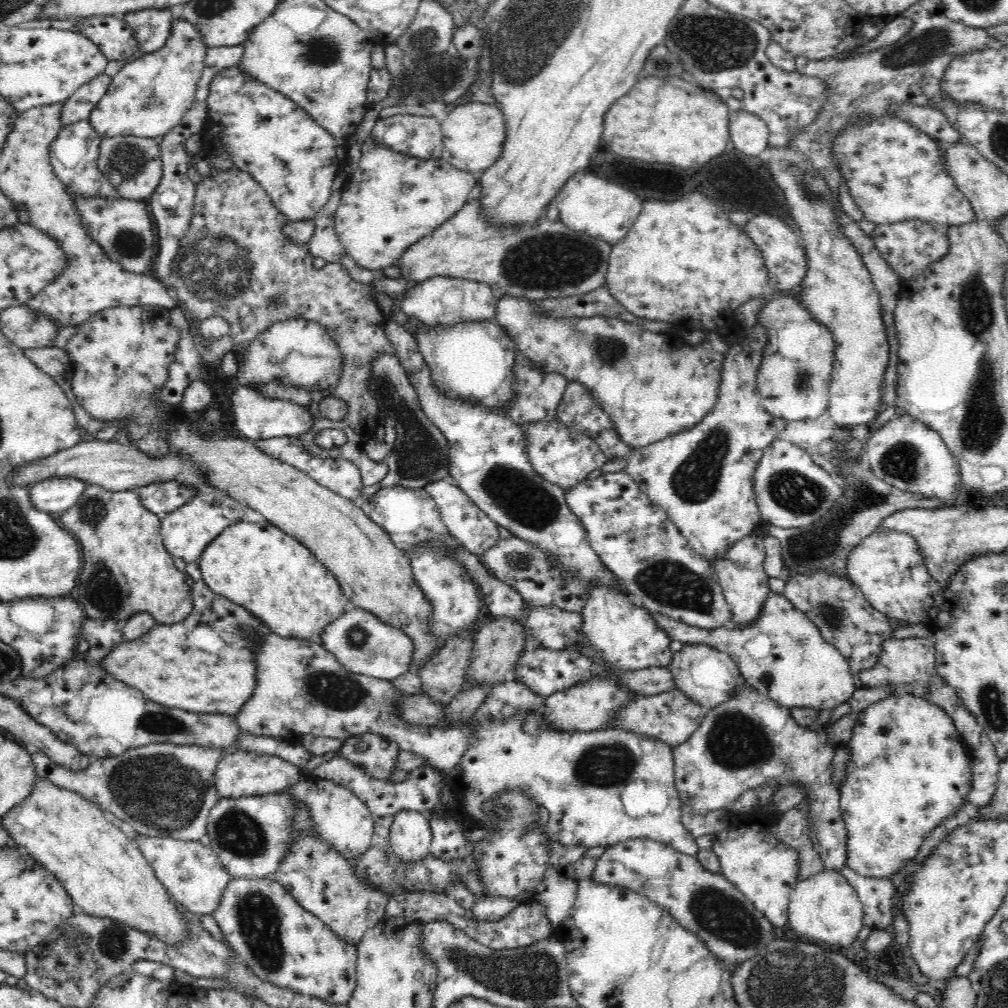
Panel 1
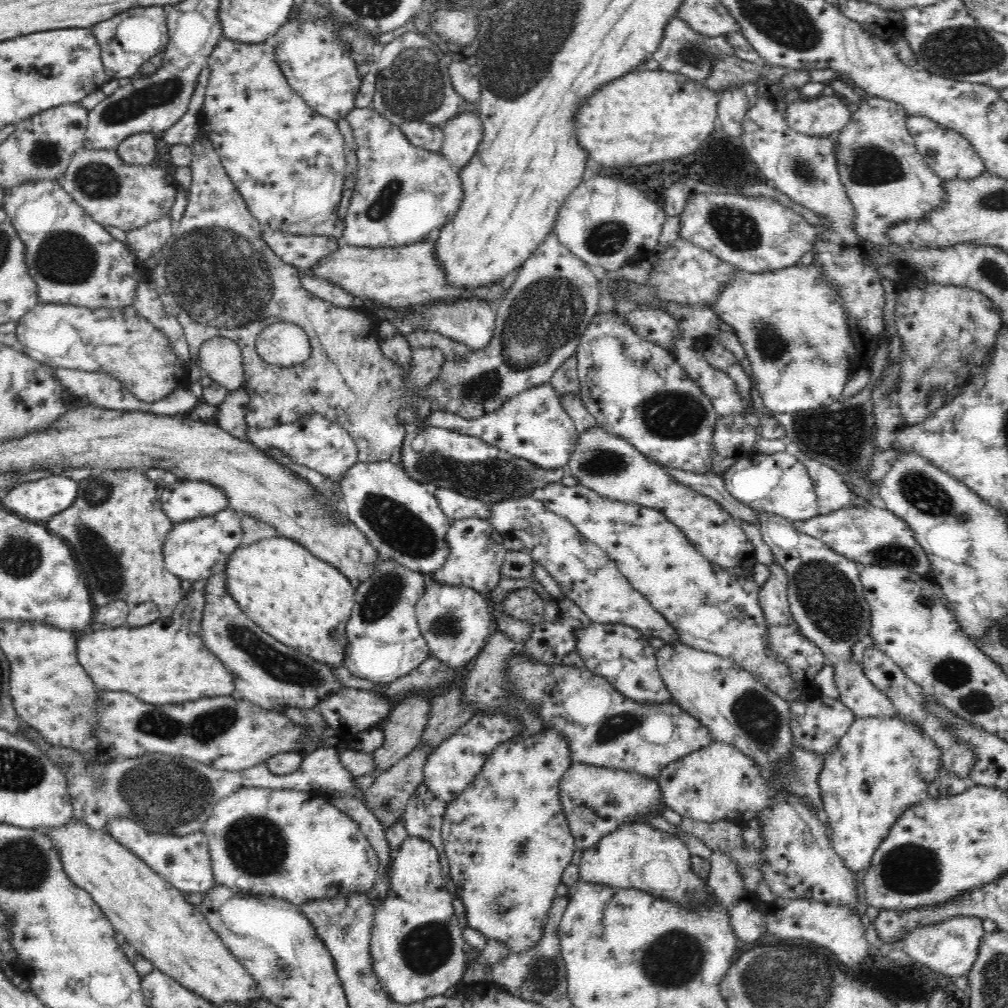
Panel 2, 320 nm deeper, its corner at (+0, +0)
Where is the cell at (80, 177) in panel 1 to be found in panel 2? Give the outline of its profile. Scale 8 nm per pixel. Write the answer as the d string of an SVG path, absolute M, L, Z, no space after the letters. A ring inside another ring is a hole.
M83 146L72 156L66 174L58 181L70 197L87 212L97 223L105 226L116 226L124 231L140 228L162 216L166 216L176 203L176 182L169 177L166 168L158 168L154 163L149 165L128 165L117 149L92 150Z

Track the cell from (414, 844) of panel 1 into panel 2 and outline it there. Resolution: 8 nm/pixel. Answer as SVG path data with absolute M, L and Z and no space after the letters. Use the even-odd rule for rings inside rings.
M408 836L391 862L391 882L385 900L376 910L370 955L372 969L382 985L382 991L386 991L394 1003L412 1004L443 995L448 988L465 979L467 944L462 937L465 924L455 915L449 873L444 869L434 846L417 836Z

